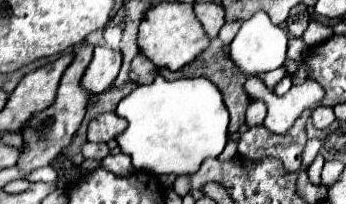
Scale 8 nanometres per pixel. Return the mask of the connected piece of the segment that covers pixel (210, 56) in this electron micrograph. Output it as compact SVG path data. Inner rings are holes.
M213 39L211 45L209 45L209 51L203 51L203 55L199 55L181 71L172 72L166 68L160 68L160 74L169 81L181 78L209 77L211 83L215 83L217 89L221 91L221 95L223 95L223 103L225 103L225 107L229 109L229 115L231 115L229 133L237 131L237 129L245 123L245 111L247 111L247 107L249 107L249 103L251 103L249 95L247 95L245 89L243 89L245 75L239 73L239 69L237 69L237 67L235 67L235 65L223 55L223 41L221 41L221 39Z

